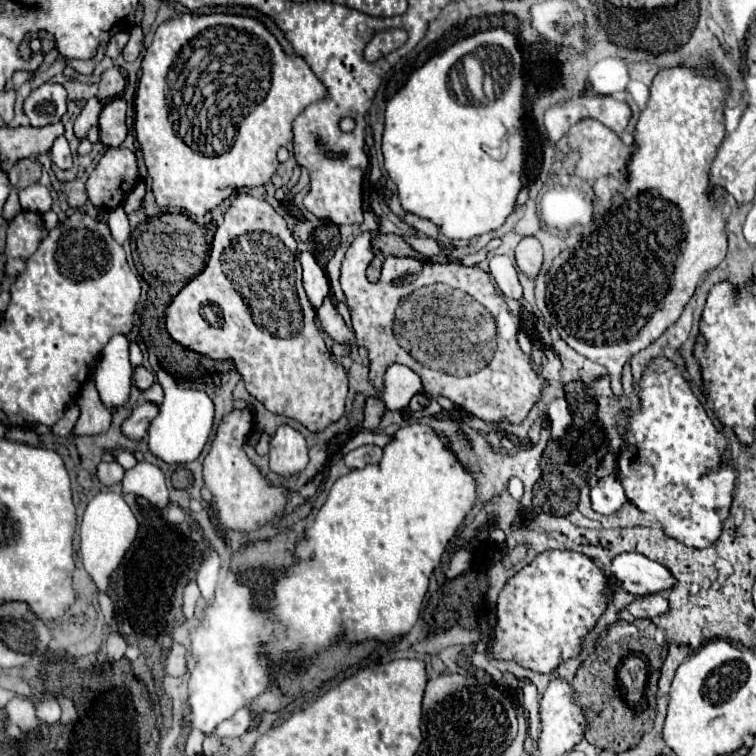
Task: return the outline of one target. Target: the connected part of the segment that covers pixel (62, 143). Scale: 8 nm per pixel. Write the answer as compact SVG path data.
M64 136L58 137L50 150L50 159L56 163L60 169L70 169L72 167L72 157L70 157L70 147Z

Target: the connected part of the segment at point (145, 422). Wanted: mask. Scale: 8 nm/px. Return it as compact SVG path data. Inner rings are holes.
M142 401L134 413L124 421L122 431L130 439L142 439L148 433L148 425L152 423L152 417L160 411L160 405L152 405L152 401Z

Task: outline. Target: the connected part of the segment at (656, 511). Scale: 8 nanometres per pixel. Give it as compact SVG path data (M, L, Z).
M656 359L652 367L644 371L640 381L640 411L630 419L622 439L624 443L618 455L618 479L630 503L634 503L642 513L652 513L666 535L698 549L714 545L720 539L722 523L728 519L736 471L730 467L720 467L726 439L714 429L690 385L668 359Z

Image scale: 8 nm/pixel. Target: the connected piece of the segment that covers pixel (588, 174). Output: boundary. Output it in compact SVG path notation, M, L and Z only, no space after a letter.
M584 119L580 123L576 123L570 131L568 131L568 139L572 149L580 151L580 161L576 165L576 175L586 179L586 181L594 181L594 179L602 179L612 175L614 179L618 179L622 185L626 185L626 177L628 177L628 161L632 159L632 153L636 151L636 145L626 145L616 133L612 133L612 129L608 129L606 125L594 121L594 119Z

